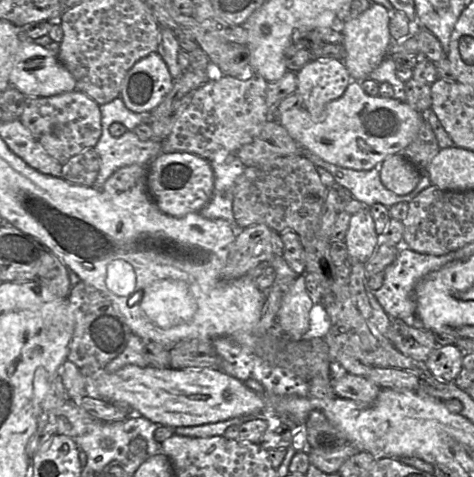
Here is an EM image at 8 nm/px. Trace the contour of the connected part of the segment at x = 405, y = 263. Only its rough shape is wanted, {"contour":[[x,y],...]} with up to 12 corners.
{"contour":[[401,246],[374,296],[391,319],[422,328],[415,287],[454,260]]}

